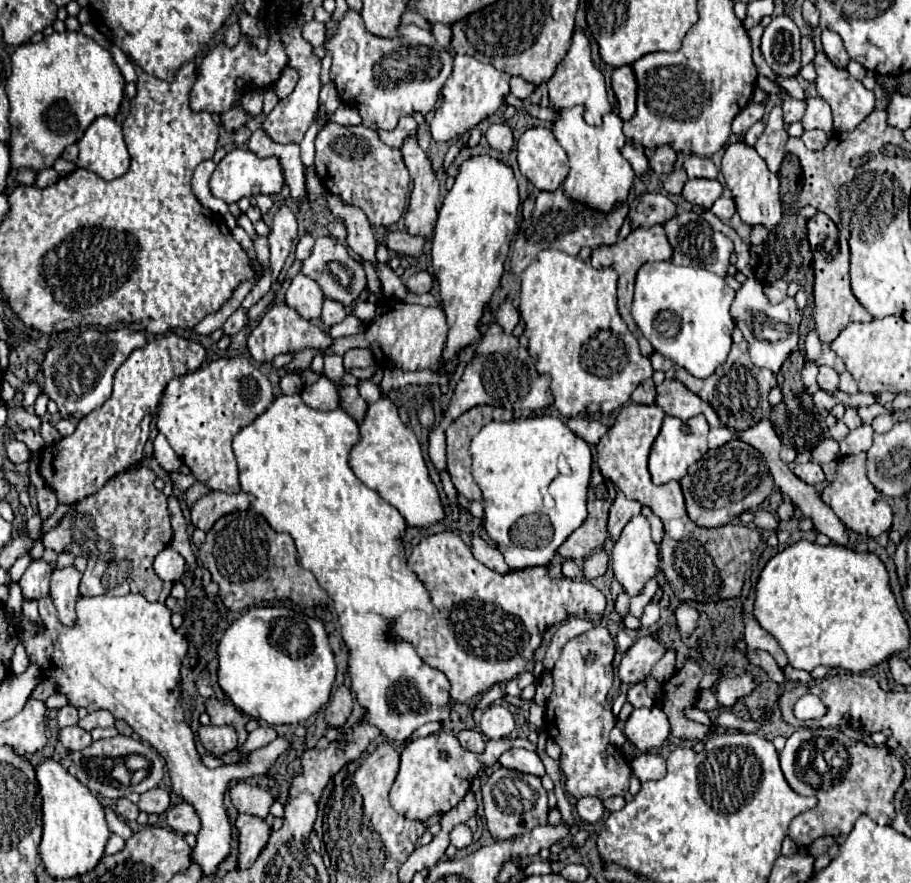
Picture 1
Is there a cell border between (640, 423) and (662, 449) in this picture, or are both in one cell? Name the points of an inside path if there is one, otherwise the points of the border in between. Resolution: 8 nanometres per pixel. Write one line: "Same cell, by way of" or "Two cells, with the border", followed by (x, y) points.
Two cells, with the border (665, 415), (660, 433), (658, 433), (658, 437), (656, 437), (649, 454), (649, 472), (654, 485), (662, 486), (671, 482), (679, 482)

